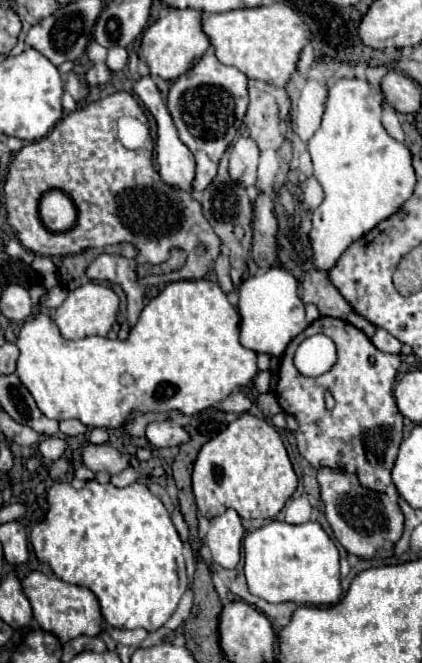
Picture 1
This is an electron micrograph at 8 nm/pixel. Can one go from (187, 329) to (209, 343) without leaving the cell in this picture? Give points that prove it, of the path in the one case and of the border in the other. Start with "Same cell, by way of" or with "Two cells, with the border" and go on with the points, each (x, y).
Same cell, by way of (199, 336)

